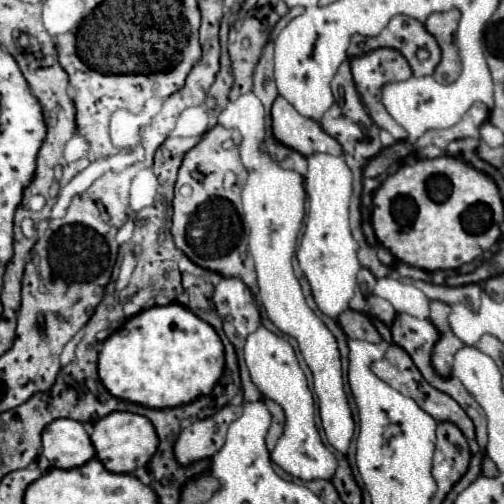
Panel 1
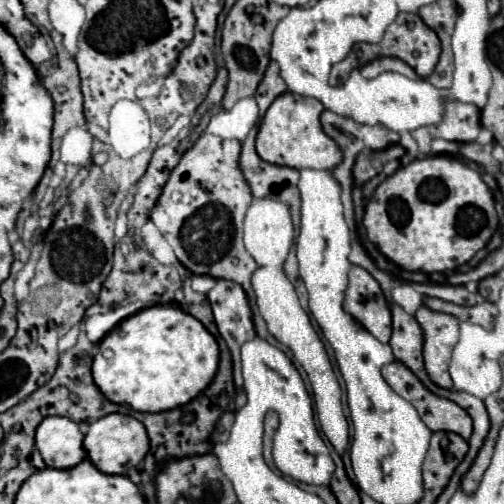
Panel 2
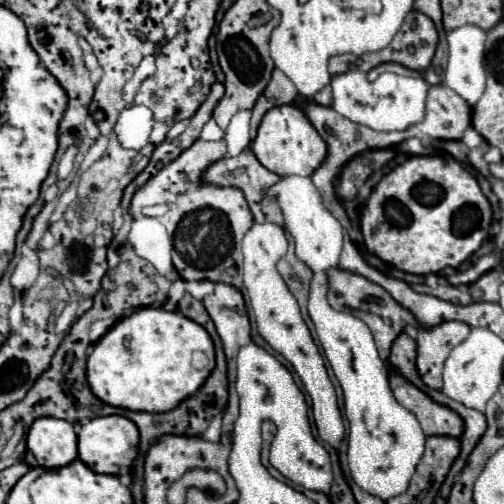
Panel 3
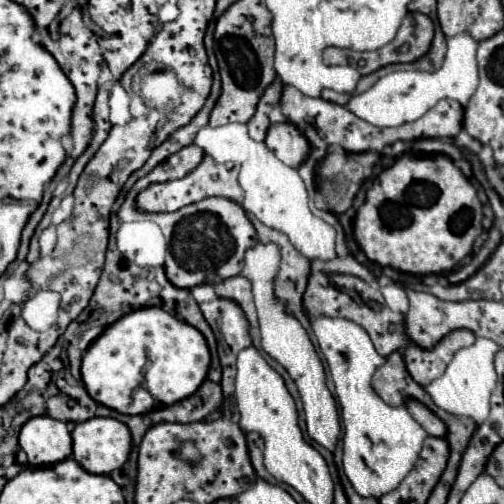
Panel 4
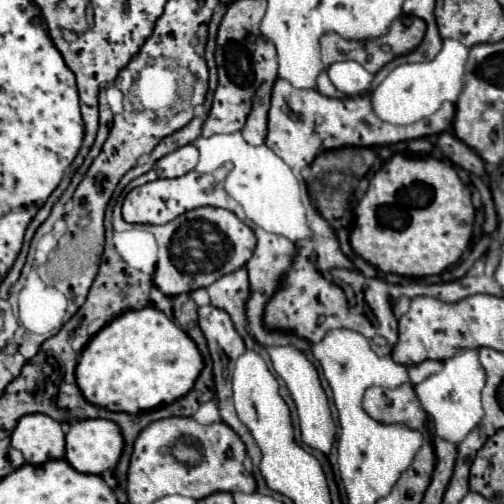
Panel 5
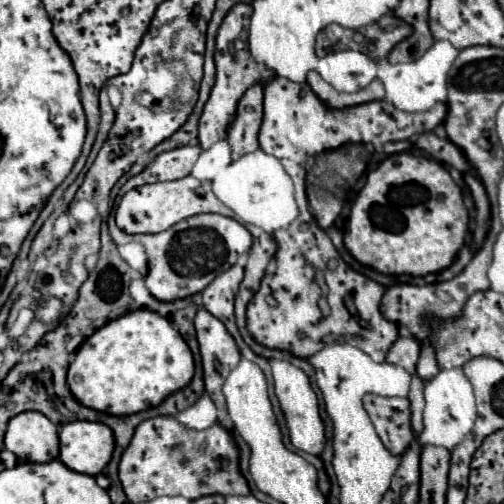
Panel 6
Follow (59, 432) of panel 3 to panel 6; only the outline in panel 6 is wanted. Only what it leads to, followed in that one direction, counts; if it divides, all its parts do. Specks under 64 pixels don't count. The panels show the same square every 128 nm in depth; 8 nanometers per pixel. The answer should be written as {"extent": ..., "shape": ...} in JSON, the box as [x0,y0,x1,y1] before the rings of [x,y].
{"extent":[4,412,60,462],"shape":[[[22,412],[8,422],[4,446],[20,460],[50,462],[60,454],[58,430],[40,412]]]}

